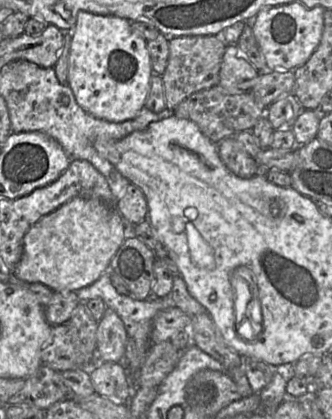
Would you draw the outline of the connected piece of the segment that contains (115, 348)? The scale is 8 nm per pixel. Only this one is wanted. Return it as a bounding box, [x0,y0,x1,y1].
[94,308,127,364]

